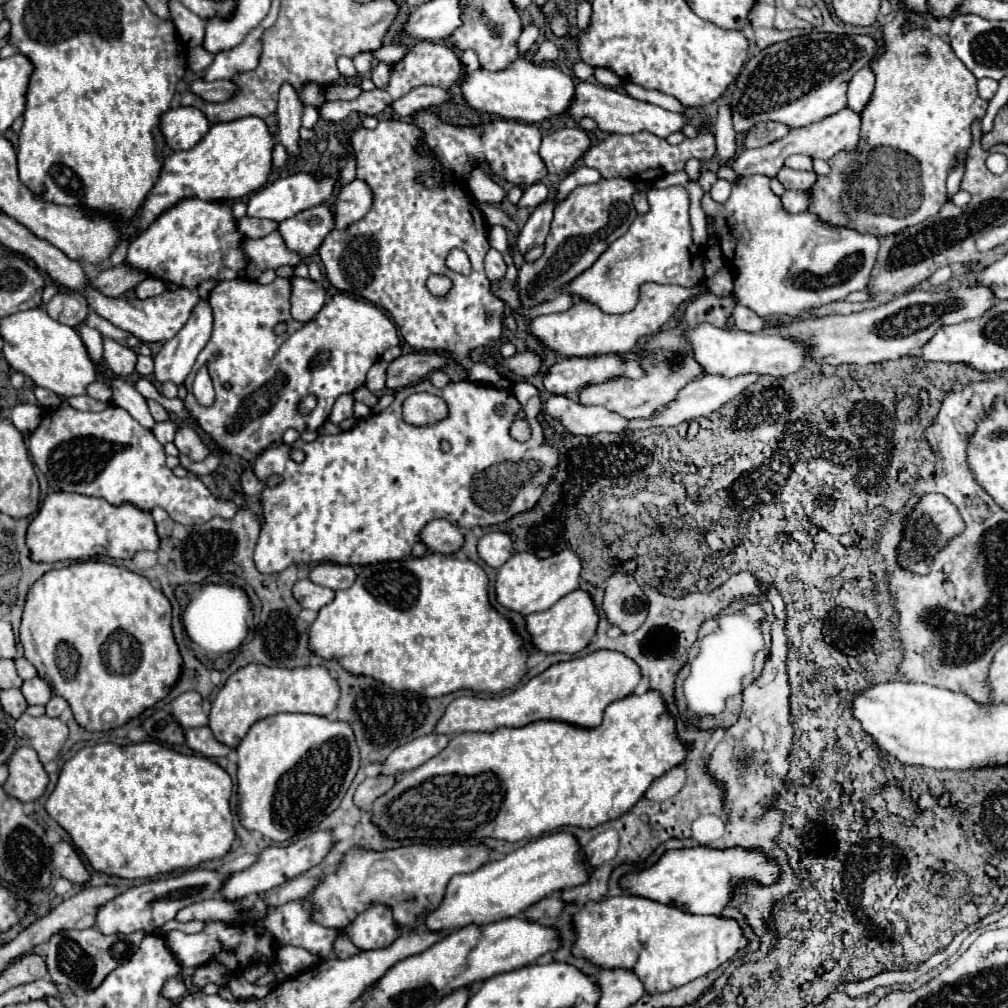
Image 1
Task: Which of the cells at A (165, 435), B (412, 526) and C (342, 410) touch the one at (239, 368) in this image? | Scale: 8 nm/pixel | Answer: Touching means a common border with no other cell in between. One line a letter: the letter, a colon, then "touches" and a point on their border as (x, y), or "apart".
A: apart
B: touches (265, 448)
C: touches (336, 400)

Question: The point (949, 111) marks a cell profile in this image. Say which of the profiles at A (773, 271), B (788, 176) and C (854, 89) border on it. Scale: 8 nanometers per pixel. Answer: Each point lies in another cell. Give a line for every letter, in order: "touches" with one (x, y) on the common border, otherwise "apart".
A: touches (842, 225)
B: touches (814, 181)
C: touches (873, 89)

